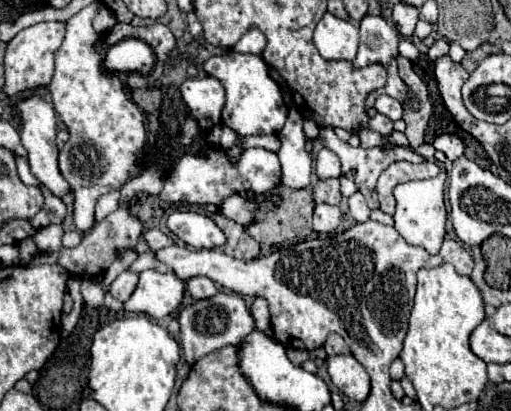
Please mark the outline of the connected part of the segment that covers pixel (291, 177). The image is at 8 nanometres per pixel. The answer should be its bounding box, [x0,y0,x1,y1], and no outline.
[278,109,312,189]

